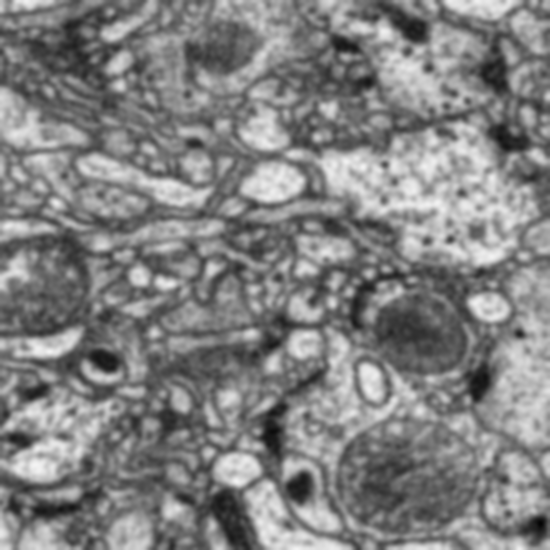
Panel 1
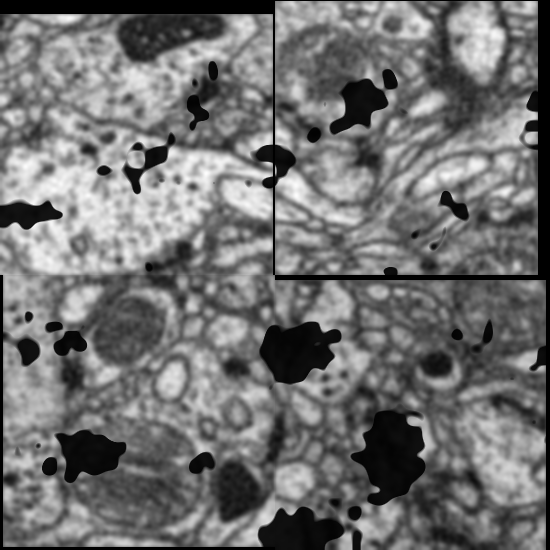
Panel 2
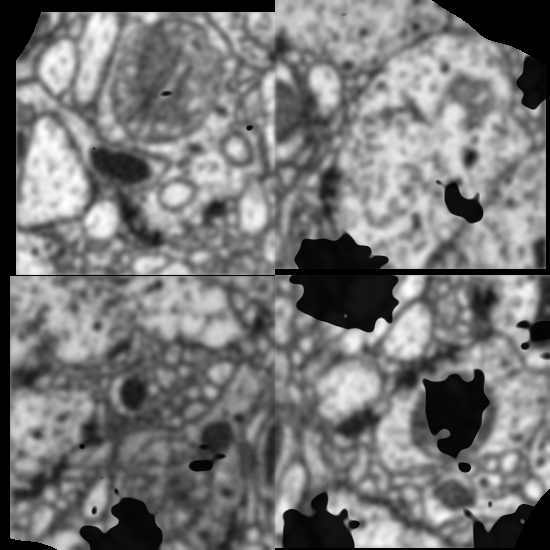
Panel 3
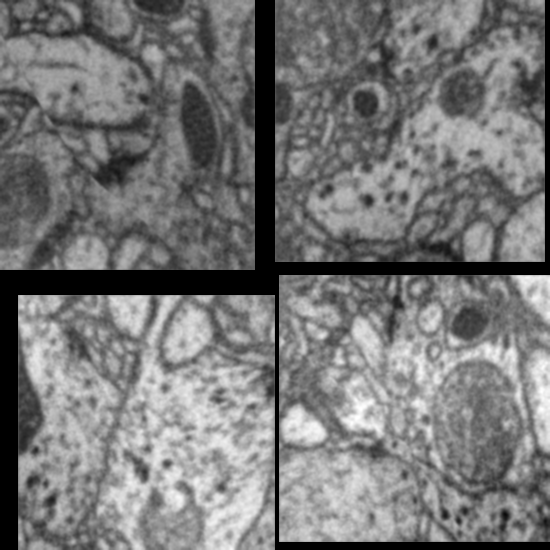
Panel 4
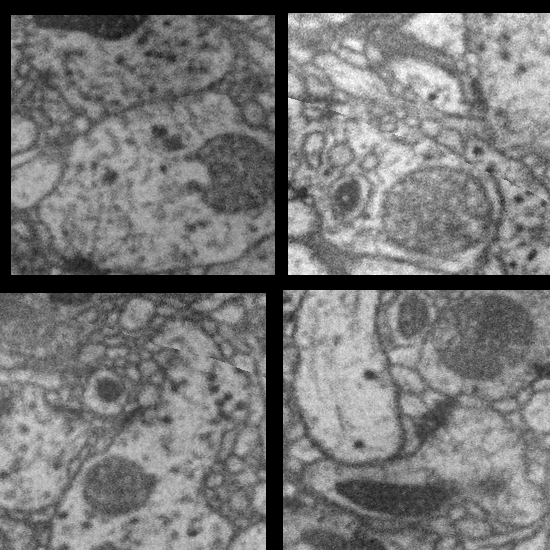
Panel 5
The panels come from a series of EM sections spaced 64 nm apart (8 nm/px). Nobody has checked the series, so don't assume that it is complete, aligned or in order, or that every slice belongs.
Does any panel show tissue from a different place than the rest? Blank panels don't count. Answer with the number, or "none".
none

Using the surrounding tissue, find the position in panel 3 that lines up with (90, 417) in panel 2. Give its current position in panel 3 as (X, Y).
(237, 61)

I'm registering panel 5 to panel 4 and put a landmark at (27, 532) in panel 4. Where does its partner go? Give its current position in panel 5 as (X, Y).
(230, 22)

